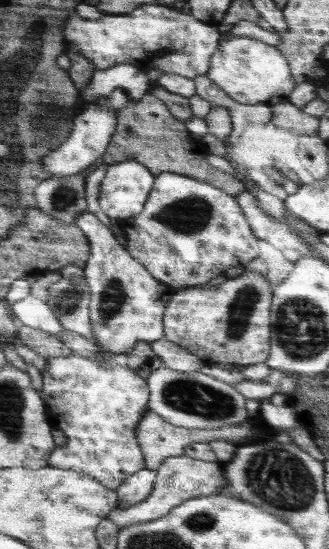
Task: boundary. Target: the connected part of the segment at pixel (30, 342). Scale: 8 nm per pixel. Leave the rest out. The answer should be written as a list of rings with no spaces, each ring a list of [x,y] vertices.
[[[27,325],[18,328],[17,337],[29,350],[33,350],[47,359],[49,357],[67,357],[73,353],[55,335]]]

